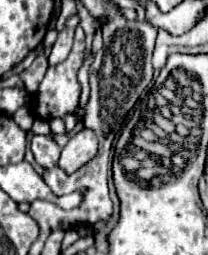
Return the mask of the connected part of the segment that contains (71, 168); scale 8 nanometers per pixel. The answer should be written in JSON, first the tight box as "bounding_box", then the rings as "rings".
{"bounding_box":[58,128,98,174],"rings":[[[84,128],[80,130],[76,136],[70,138],[70,142],[62,148],[62,156],[58,160],[58,166],[72,174],[76,172],[80,166],[88,164],[98,152],[98,140],[96,134],[92,134],[92,130]]]}

